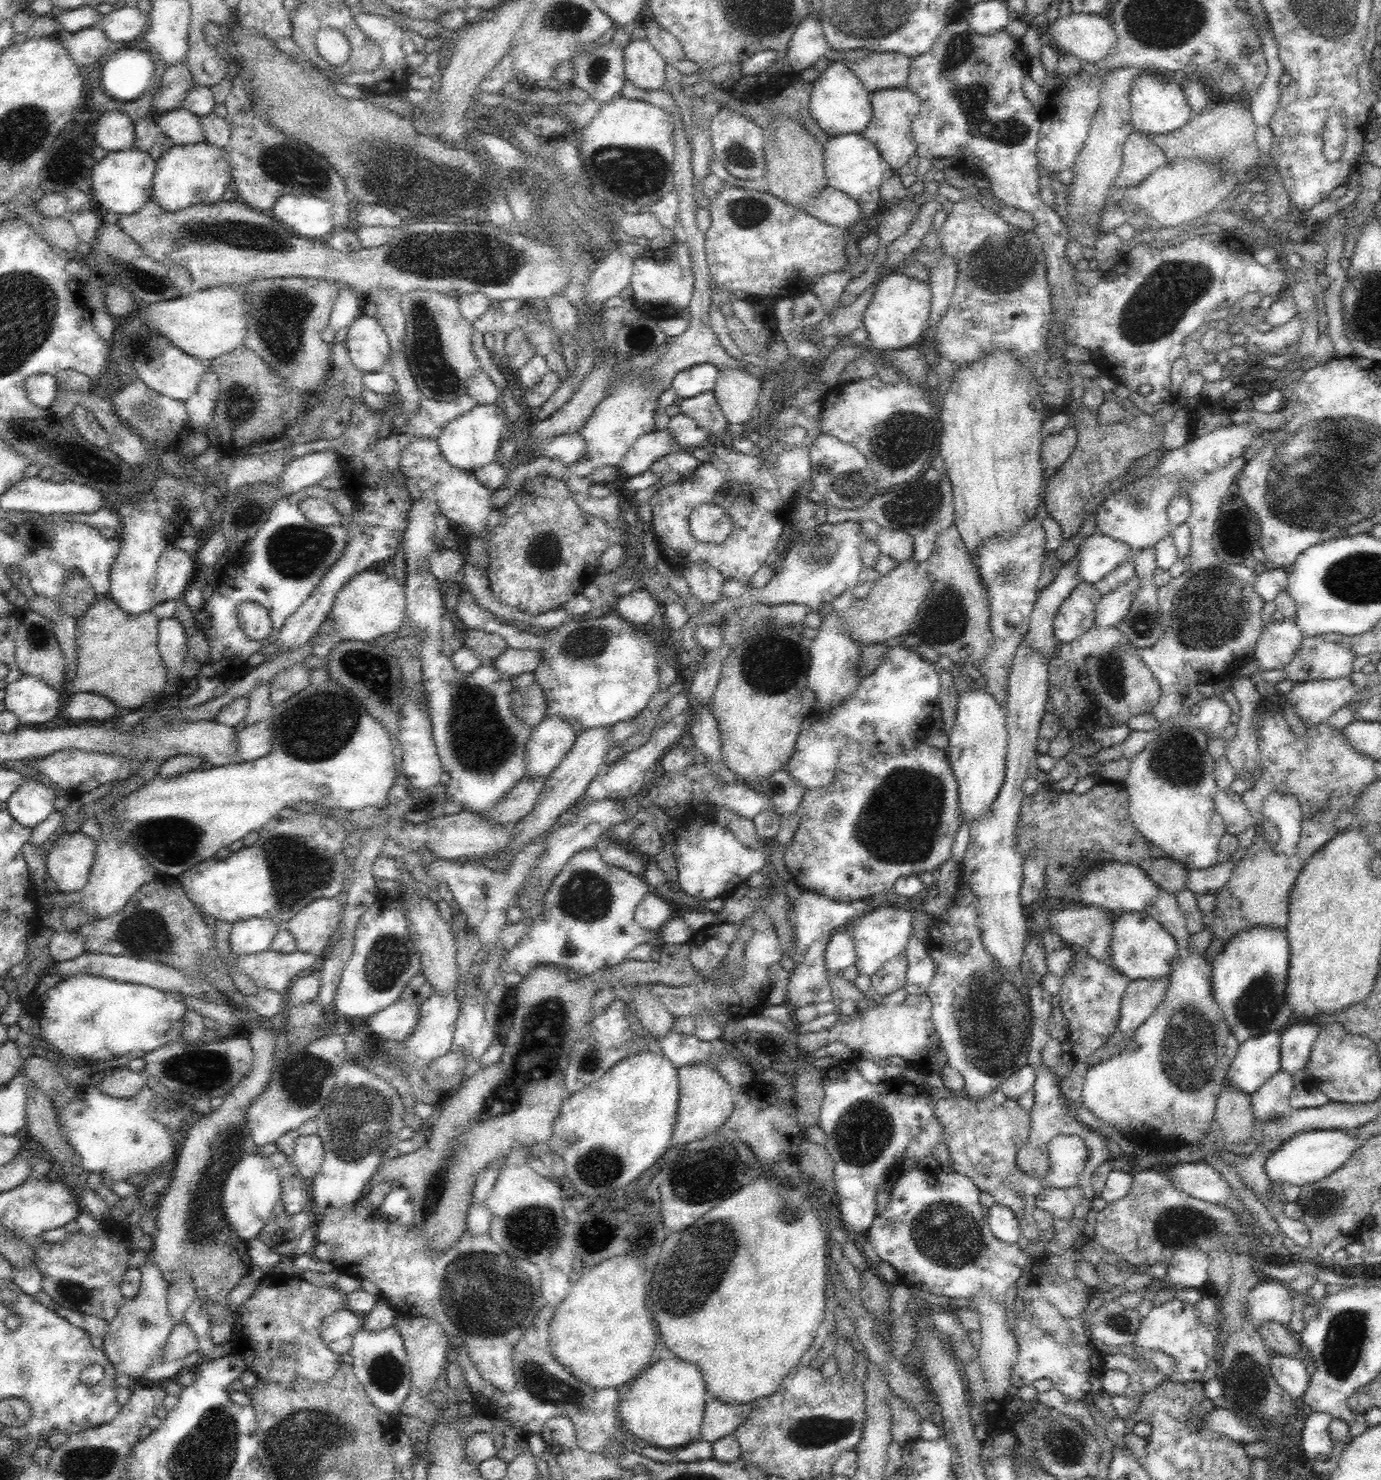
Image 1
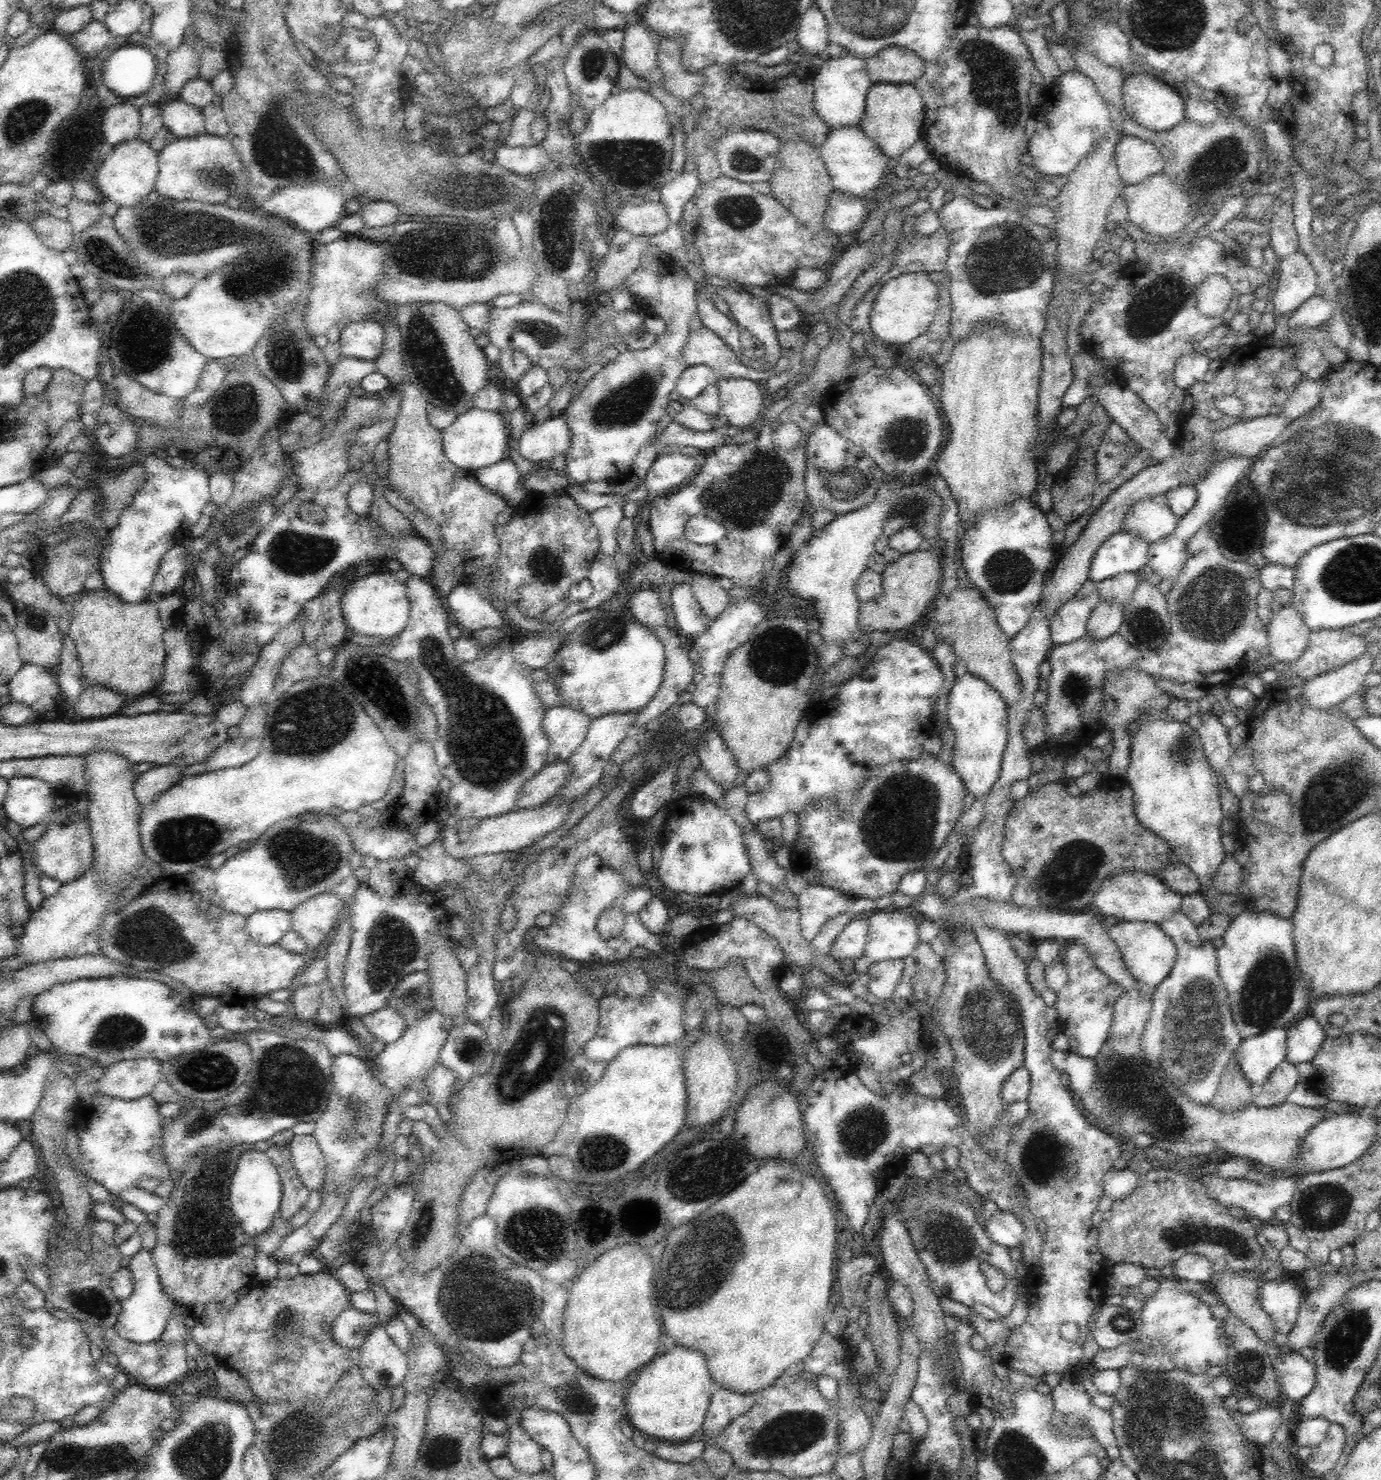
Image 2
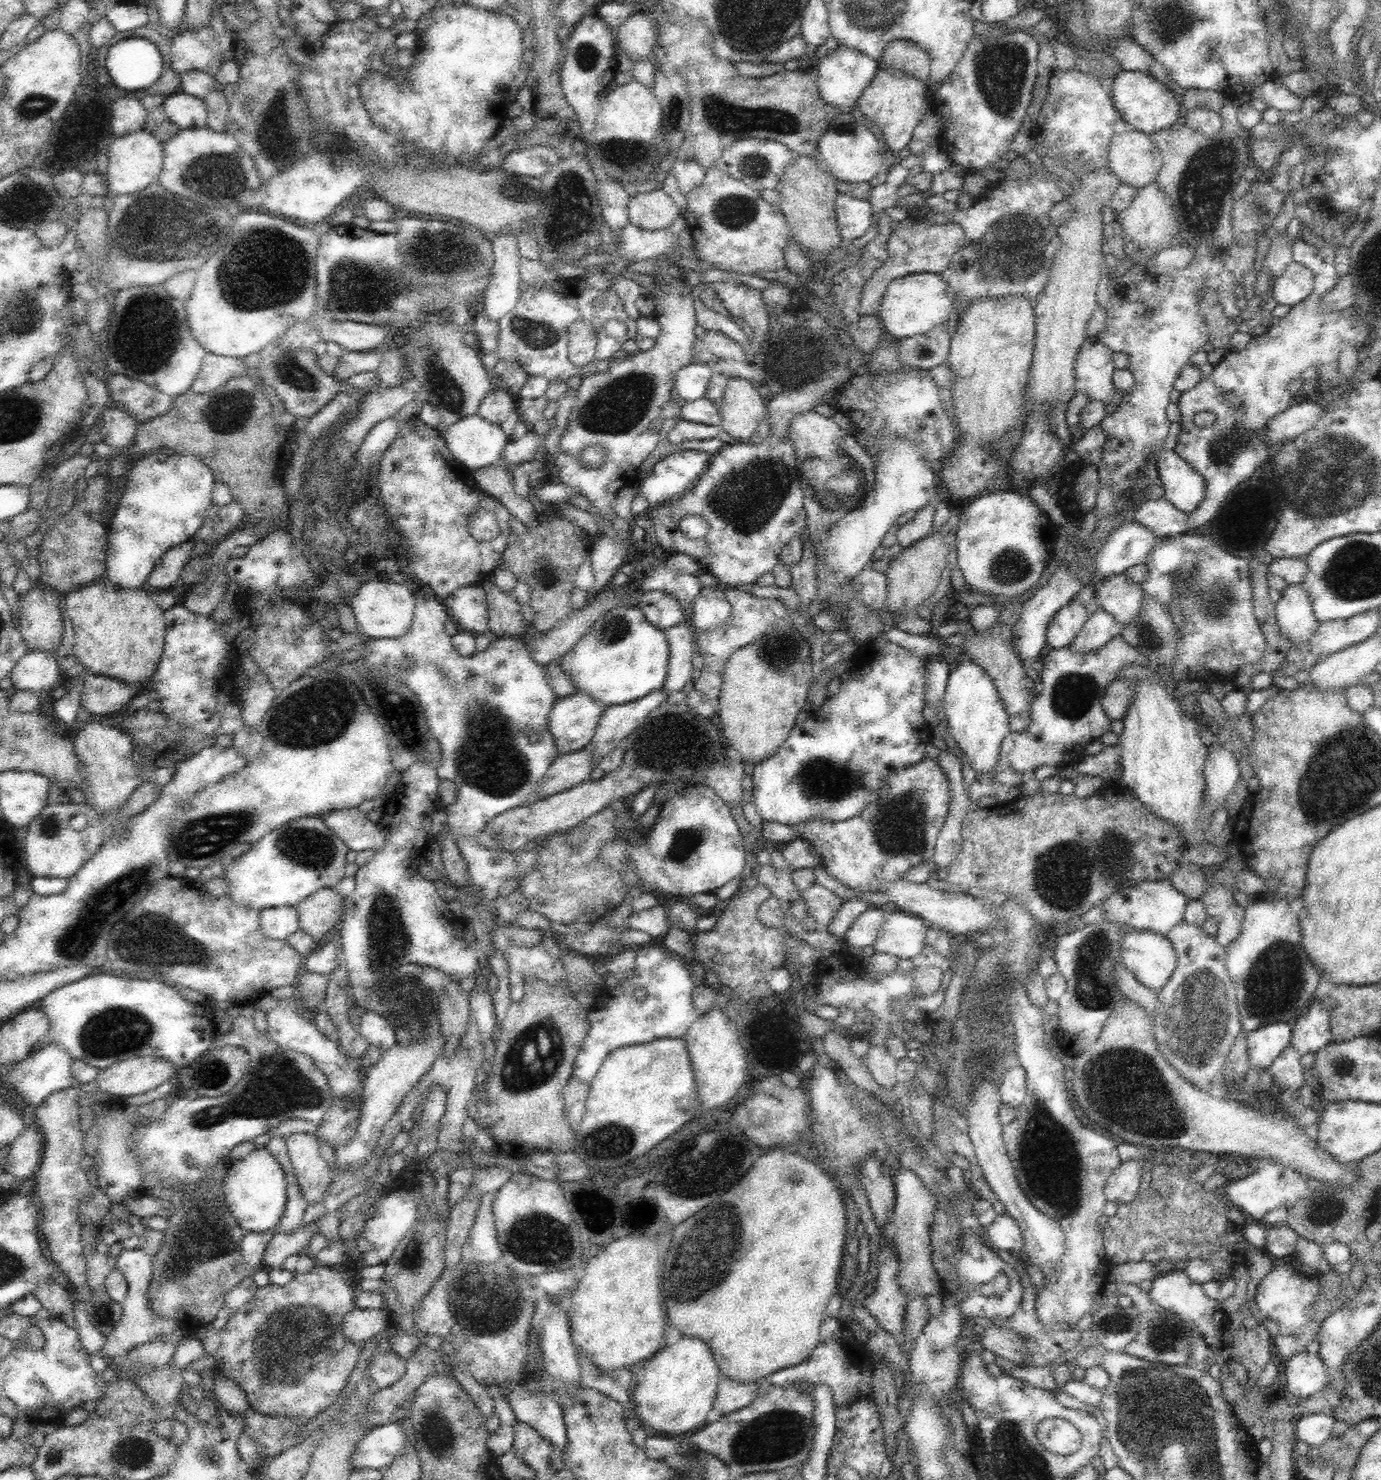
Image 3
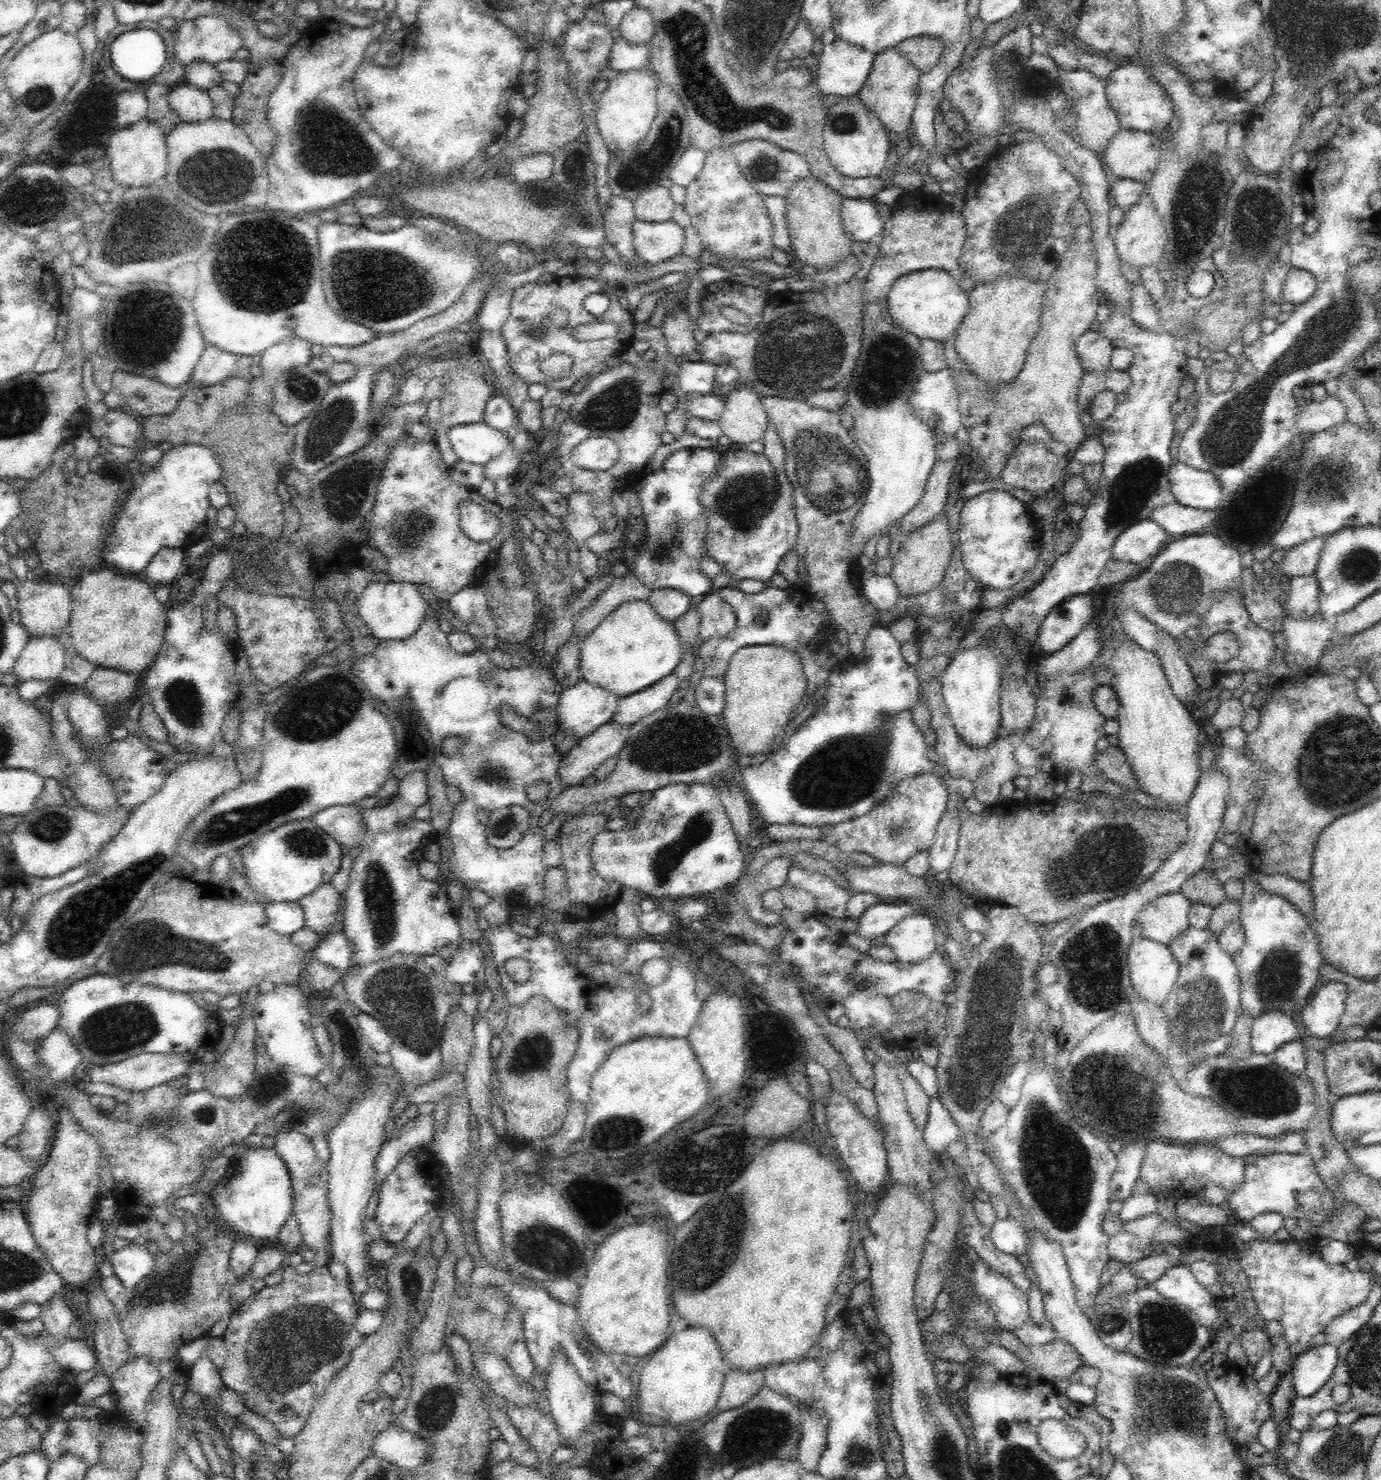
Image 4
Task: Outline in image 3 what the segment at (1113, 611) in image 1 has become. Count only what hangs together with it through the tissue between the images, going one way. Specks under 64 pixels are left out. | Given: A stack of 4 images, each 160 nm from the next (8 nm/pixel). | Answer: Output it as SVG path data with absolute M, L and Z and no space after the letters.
M1099 608L1088 617L1071 645L1078 652L1098 650L1112 637L1120 635L1121 630L1122 624L1112 614Z

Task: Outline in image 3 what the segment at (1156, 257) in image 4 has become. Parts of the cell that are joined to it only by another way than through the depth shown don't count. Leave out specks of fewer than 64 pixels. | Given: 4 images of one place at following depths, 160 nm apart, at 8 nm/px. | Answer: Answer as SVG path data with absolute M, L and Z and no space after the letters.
M1154 181L1136 190L1132 202L1124 212L1117 214L1116 221L1122 225L1122 237L1125 242L1136 245L1140 251L1146 248L1160 251L1166 249L1172 242L1172 238L1178 234L1178 224L1176 224L1174 212L1167 194Z

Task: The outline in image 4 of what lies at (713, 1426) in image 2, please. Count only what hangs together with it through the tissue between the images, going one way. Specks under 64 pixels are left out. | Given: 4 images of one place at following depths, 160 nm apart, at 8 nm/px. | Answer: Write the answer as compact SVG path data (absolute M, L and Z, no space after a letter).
M734 1367L728 1368L724 1382L722 1382L716 1410L732 1410L748 1402L765 1385L764 1374L763 1368L750 1372Z

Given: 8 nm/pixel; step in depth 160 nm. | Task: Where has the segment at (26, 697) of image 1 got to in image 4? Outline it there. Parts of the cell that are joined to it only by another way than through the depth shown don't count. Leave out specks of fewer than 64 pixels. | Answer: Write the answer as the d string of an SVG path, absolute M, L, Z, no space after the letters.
M57 635L31 636L14 664L13 673L18 682L51 680L58 683L68 655Z

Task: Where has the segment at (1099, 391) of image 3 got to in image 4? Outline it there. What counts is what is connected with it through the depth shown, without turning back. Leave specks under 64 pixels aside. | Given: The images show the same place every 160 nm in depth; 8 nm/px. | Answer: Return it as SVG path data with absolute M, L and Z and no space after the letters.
M1088 329L1081 337L1078 337L1075 349L1085 372L1102 372L1102 370L1111 367L1111 356L1115 353L1116 347L1110 339L1098 333L1098 331Z

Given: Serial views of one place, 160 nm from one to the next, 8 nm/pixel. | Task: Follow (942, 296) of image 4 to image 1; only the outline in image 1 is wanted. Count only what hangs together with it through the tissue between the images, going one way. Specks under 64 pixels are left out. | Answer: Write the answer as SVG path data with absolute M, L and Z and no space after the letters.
M897 271L883 276L863 315L863 325L868 332L866 346L877 352L920 345L928 334L930 310L931 291L928 282L909 278Z

